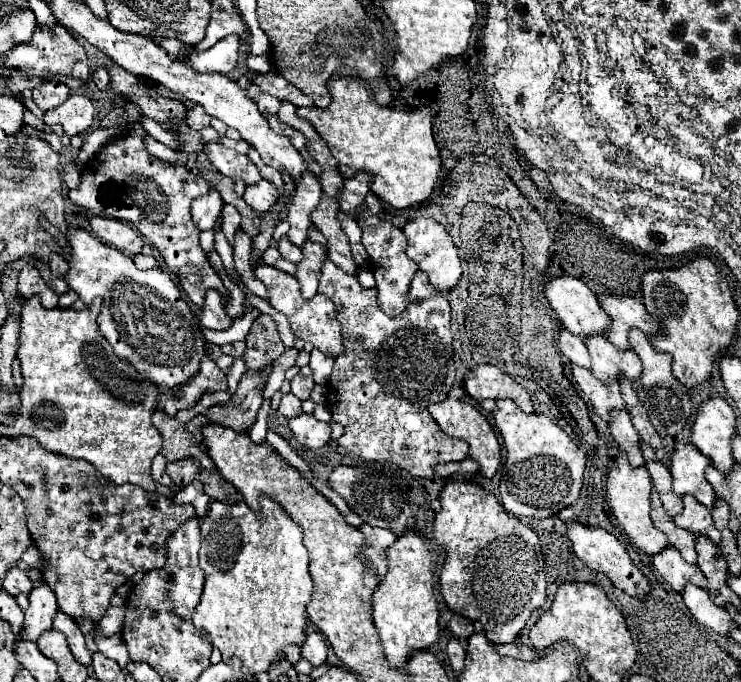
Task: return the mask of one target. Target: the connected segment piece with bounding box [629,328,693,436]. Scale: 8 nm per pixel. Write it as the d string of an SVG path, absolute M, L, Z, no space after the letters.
M637 328L629 330L629 342L631 342L633 350L637 352L637 356L641 358L641 362L643 362L643 372L633 382L633 390L637 392L641 404L645 406L645 410L649 414L649 420L655 426L655 430L661 436L675 436L679 430L683 430L685 426L691 424L693 408L691 408L691 400L689 400L687 388L681 382L677 382L677 378L671 372L671 360L673 358L669 358L669 354L657 352L649 344L647 336L641 330L637 330Z

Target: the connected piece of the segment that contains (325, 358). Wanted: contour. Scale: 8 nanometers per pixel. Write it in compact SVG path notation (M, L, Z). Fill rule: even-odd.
M313 348L310 352L309 366L313 371L313 380L315 384L327 384L331 368L333 368L335 358L331 358L327 352L321 352L319 348Z

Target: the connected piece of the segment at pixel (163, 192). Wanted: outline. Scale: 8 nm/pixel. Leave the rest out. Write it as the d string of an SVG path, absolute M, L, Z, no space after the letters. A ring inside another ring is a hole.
M137 122L133 124L125 134L117 136L117 140L107 142L81 170L81 184L75 190L69 190L69 200L77 206L83 206L85 210L91 210L95 216L105 216L105 218L115 218L121 222L131 222L137 226L137 230L141 232L141 236L145 236L145 240L149 244L153 244L159 254L163 256L167 268L179 278L181 288L185 290L187 298L203 308L205 302L205 292L207 290L217 290L223 296L223 302L229 302L229 292L223 286L223 280L219 278L219 274L211 268L207 254L203 252L203 248L199 246L199 228L195 226L193 218L191 218L191 200L199 198L203 194L209 192L209 184L201 178L191 174L185 166L179 164L165 164L163 160L151 156L143 144L143 138L147 136L145 128Z

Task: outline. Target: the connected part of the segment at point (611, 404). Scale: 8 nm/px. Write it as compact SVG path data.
M571 364L571 368L573 368L575 382L579 384L583 394L593 404L593 410L595 410L597 416L601 416L603 420L609 420L609 410L625 408L619 384L615 380L601 382L589 370L585 370L585 368L577 366L577 364Z

